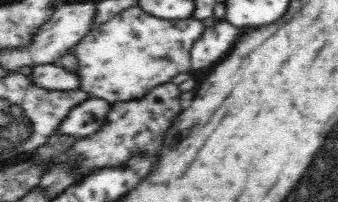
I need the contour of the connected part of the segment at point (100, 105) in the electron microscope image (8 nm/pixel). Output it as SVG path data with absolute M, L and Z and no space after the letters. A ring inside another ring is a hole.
M90 97L69 111L69 115L61 121L57 134L89 137L97 133L106 122L106 116L112 109L110 105L105 99Z

